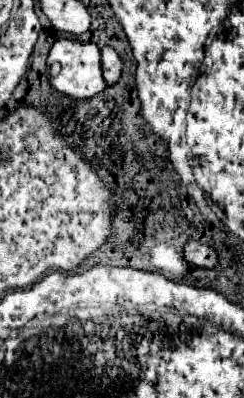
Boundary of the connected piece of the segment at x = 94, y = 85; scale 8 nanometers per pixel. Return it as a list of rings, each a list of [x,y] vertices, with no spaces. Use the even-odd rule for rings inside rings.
[[[58,39],[48,55],[48,65],[58,61],[62,65],[60,73],[56,77],[48,77],[48,83],[54,91],[60,95],[66,95],[70,99],[90,99],[104,91],[106,81],[100,71],[100,49],[94,43],[78,43],[72,39]]]

